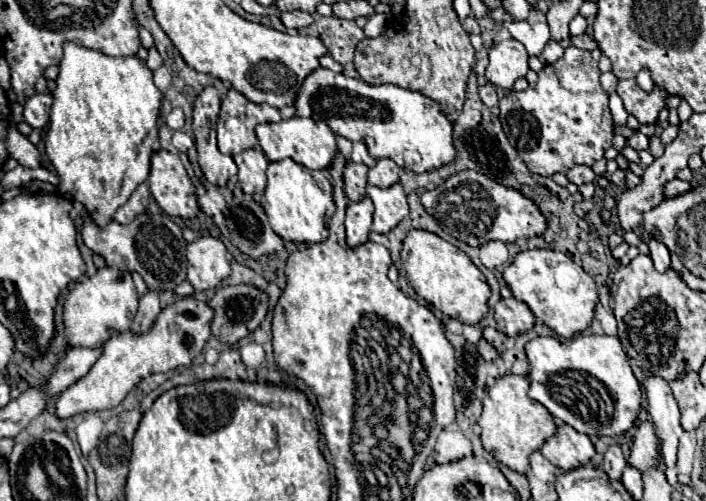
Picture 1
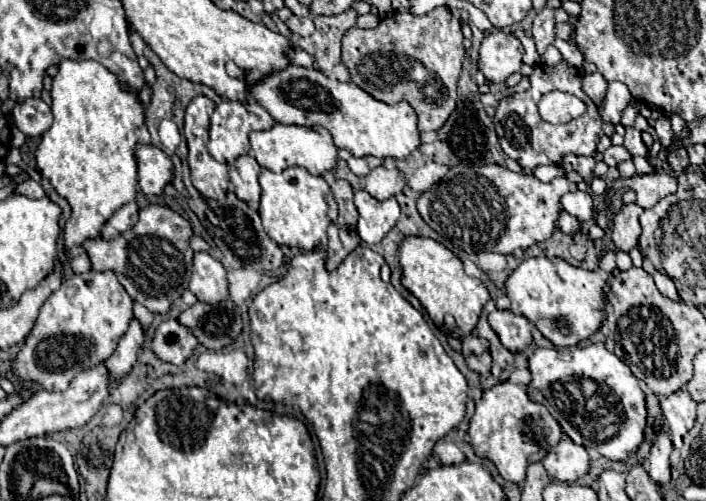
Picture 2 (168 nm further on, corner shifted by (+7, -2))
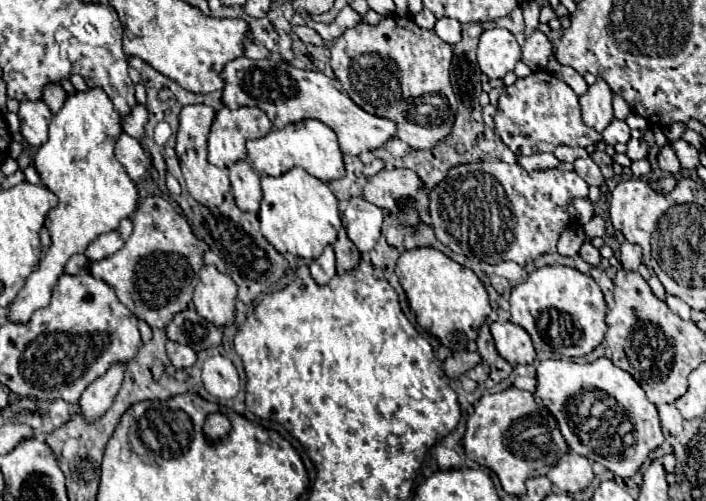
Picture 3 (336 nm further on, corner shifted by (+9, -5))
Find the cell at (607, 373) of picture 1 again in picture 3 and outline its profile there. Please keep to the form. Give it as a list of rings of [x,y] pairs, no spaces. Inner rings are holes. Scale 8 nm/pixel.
[[[607,357],[591,363],[541,361],[537,365],[537,389],[533,397],[553,413],[567,445],[575,453],[605,465],[623,479],[633,477],[647,455],[663,443],[655,405],[647,399],[639,383]]]

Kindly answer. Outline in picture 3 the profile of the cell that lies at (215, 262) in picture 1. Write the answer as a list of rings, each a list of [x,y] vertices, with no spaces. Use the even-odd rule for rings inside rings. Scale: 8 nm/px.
[[[213,265],[201,267],[199,283],[195,285],[193,293],[193,303],[203,319],[219,327],[231,323],[235,315],[235,297],[237,287],[229,275],[221,273]]]

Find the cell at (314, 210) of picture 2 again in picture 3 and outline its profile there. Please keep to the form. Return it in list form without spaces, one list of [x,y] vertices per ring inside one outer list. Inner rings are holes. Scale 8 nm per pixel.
[[[293,167],[291,171],[279,177],[263,175],[261,189],[263,189],[263,201],[259,209],[261,233],[279,253],[315,259],[323,253],[325,245],[335,243],[337,231],[341,227],[339,205],[335,195],[323,181],[309,175],[303,167]]]

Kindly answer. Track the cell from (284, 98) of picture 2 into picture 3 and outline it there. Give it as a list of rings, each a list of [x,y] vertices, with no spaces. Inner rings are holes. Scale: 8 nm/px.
[[[239,57],[239,59],[233,59],[231,63],[227,63],[227,67],[223,69],[223,81],[227,83],[227,87],[223,89],[223,103],[227,107],[231,107],[231,109],[237,109],[237,107],[243,107],[243,105],[259,107],[267,113],[267,117],[271,119],[271,123],[277,129],[283,129],[285,125],[297,123],[297,121],[303,121],[303,119],[317,119],[317,121],[325,123],[327,127],[331,127],[335,131],[335,135],[339,139],[339,147],[345,155],[361,155],[365,151],[375,151],[375,149],[383,147],[387,141],[391,141],[397,133],[395,121],[363,111],[359,105],[355,105],[351,101],[351,97],[345,91],[337,89],[333,85],[333,81],[329,77],[325,77],[321,71],[303,71],[303,69],[297,69],[289,63],[277,65],[271,59],[253,61],[249,57]]]

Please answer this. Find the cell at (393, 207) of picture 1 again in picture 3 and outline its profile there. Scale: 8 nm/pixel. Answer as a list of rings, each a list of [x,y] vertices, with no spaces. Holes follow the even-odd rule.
[[[351,197],[345,211],[343,221],[347,227],[349,239],[361,253],[369,253],[379,241],[383,209],[365,201],[363,197]]]

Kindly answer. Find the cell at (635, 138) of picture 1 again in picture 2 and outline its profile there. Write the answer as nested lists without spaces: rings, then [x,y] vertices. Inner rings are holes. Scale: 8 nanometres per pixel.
[[[627,128],[627,132],[625,132],[625,144],[623,146],[627,148],[627,152],[631,156],[645,156],[647,154],[647,148],[645,148],[645,144],[641,140],[641,132],[635,130],[635,128]]]

